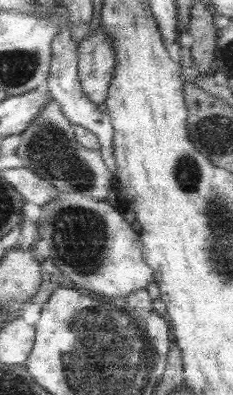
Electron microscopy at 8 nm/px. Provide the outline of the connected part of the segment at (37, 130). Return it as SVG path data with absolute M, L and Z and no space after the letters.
M52 100L41 110L41 114L33 119L31 125L20 133L16 155L21 157L19 159L20 165L30 169L31 172L35 172L47 182L51 182L59 192L77 192L105 202L109 190L114 189L114 175L109 172L108 167L104 164L100 151L89 150L76 142L74 126L69 122L69 119L63 117L59 105Z

